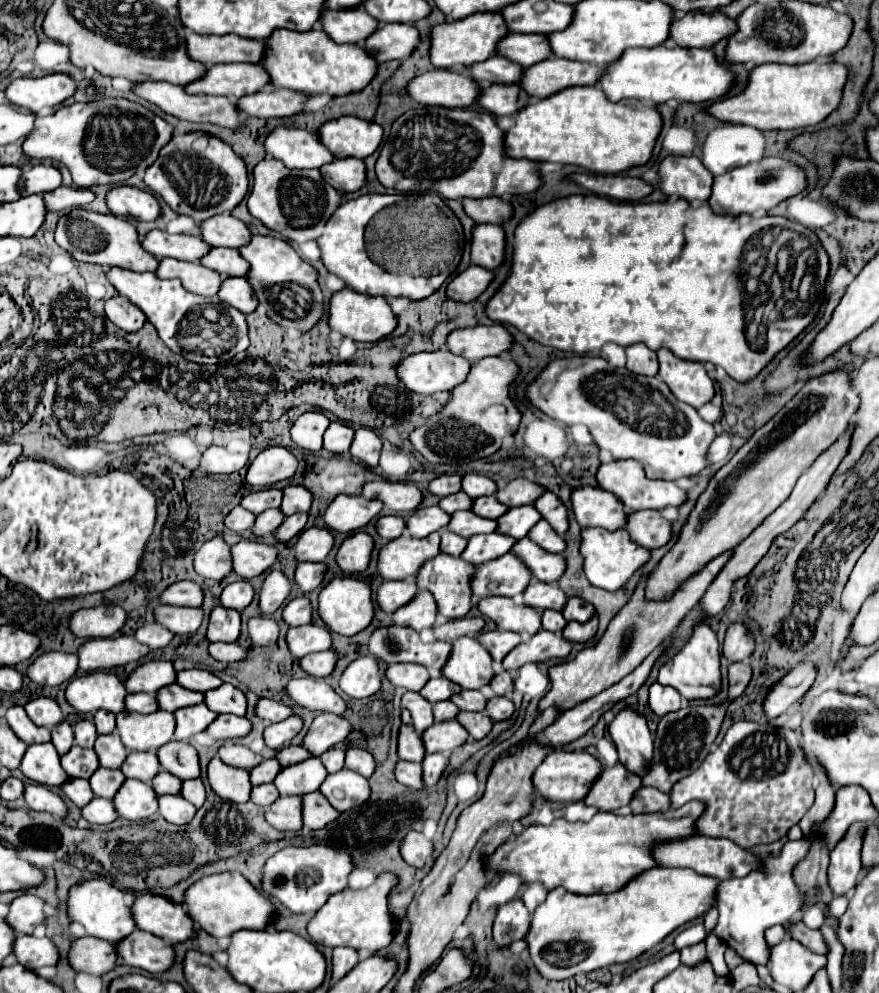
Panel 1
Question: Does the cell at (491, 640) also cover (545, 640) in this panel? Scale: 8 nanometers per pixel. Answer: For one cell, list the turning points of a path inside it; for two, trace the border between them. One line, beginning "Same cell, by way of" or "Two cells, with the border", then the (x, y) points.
Two cells, with the border (500, 668), (502, 662), (505, 660), (505, 657), (508, 655), (508, 652), (513, 651), (514, 648), (518, 647), (518, 644), (521, 644), (523, 642)

